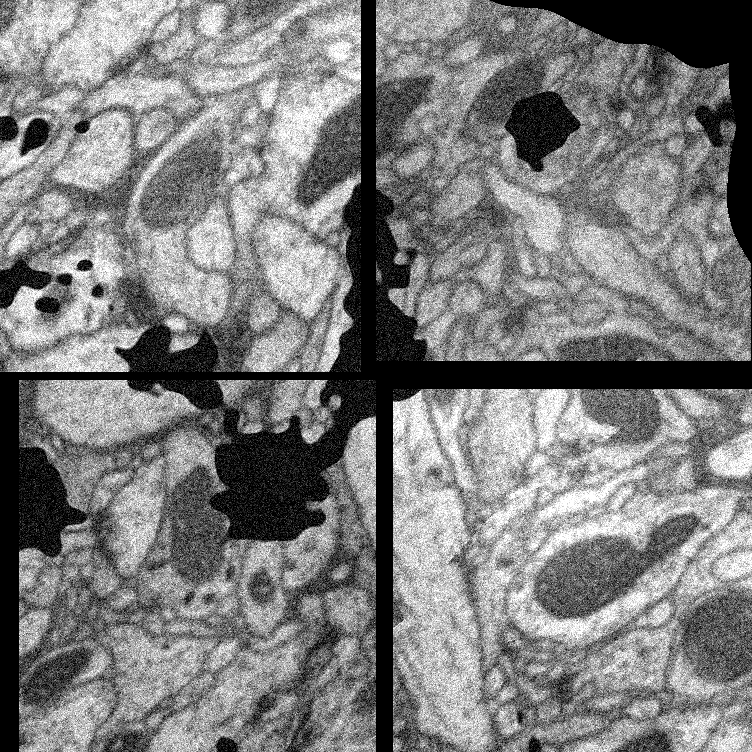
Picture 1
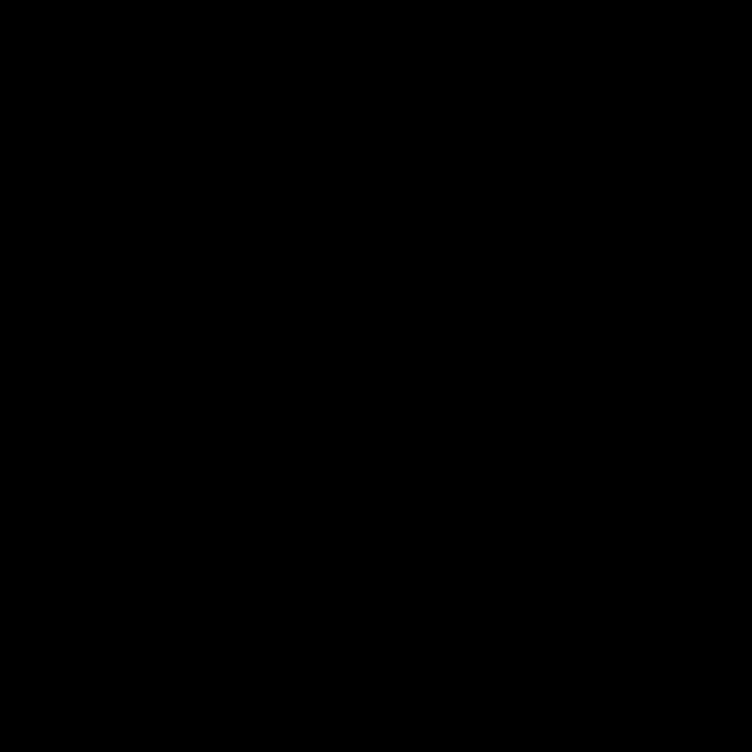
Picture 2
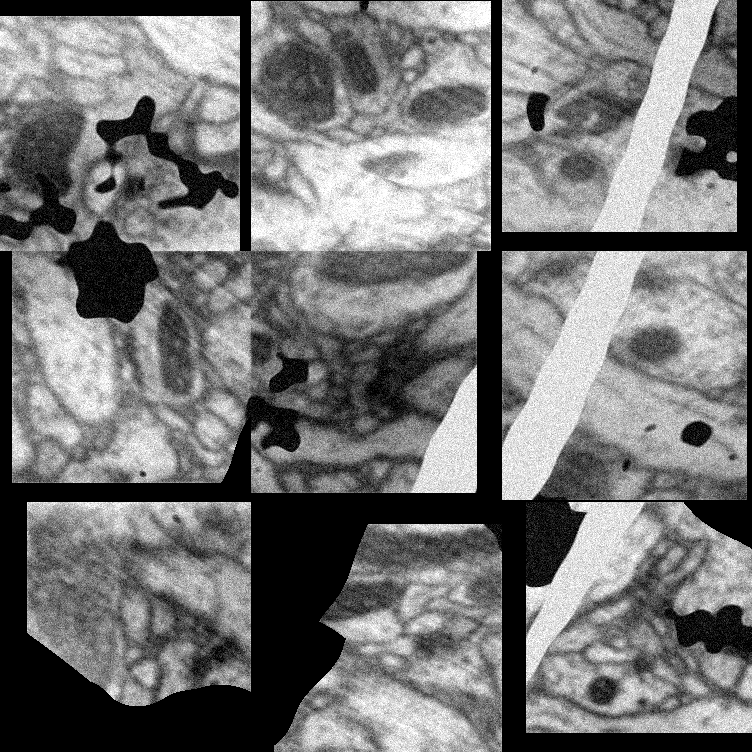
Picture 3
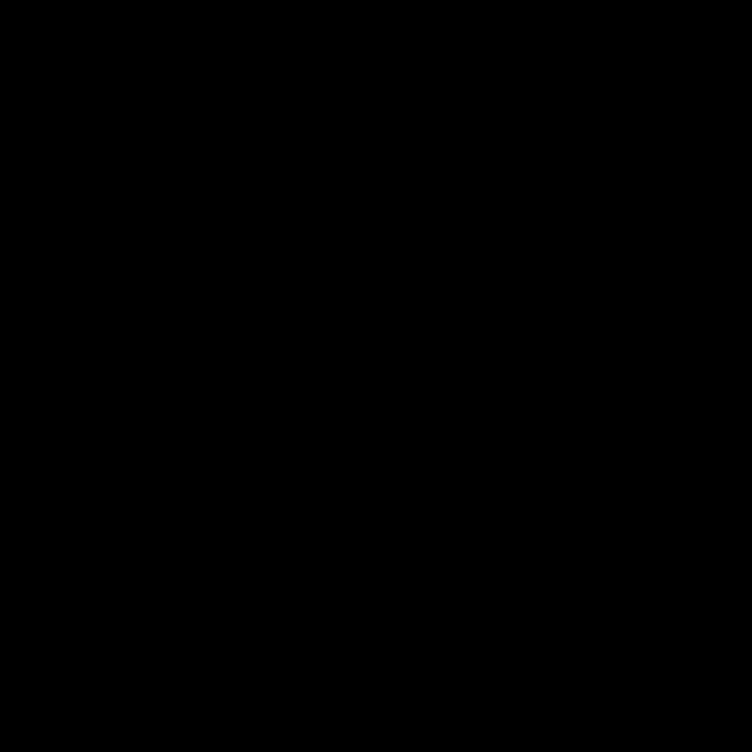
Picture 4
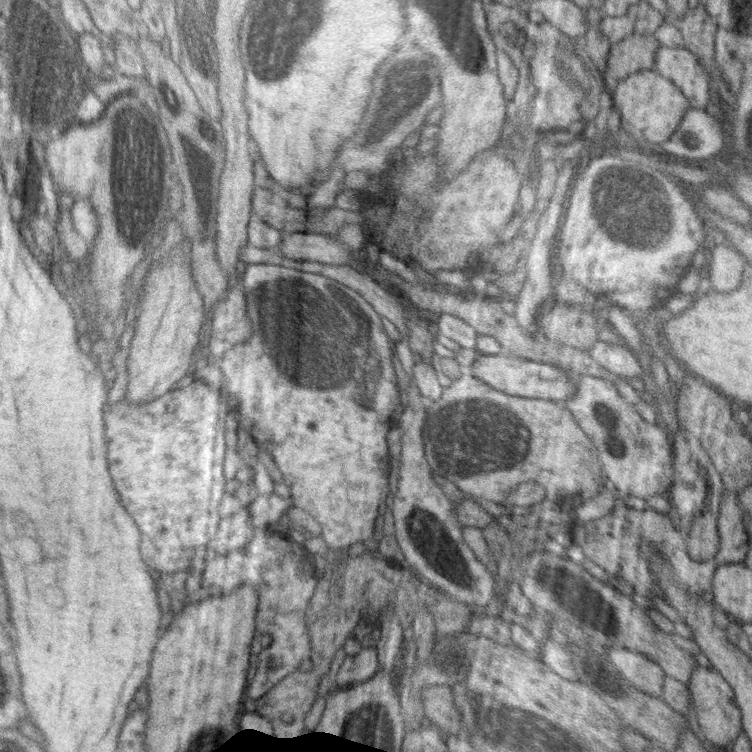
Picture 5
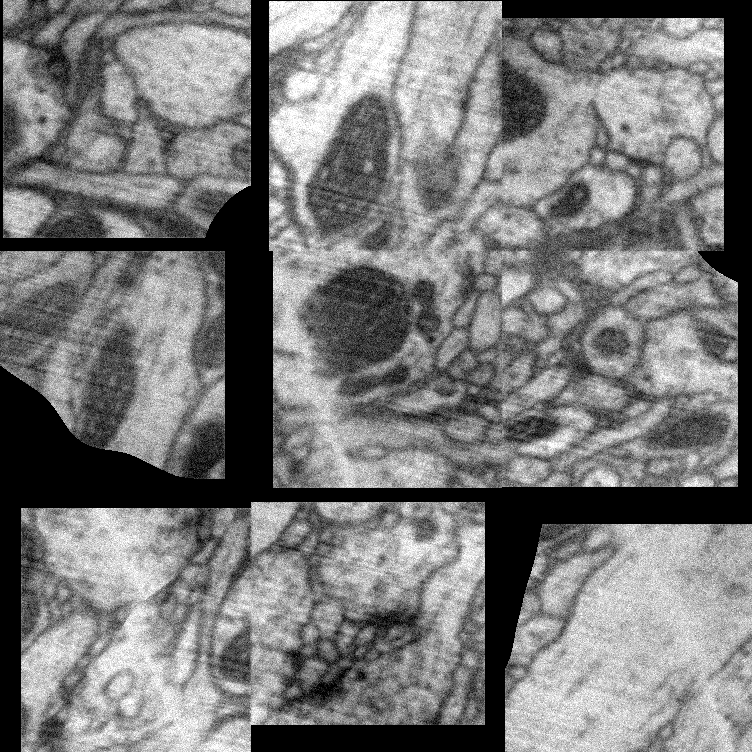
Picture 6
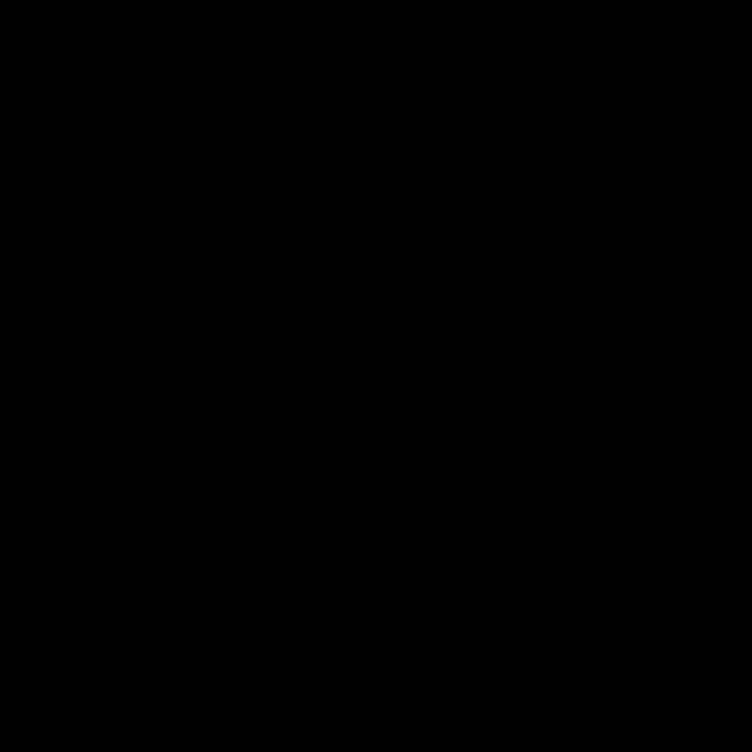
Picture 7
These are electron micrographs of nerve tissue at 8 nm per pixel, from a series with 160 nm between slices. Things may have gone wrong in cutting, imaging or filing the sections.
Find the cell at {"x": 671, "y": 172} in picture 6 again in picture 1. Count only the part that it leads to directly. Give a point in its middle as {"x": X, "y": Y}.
{"x": 45, "y": 592}

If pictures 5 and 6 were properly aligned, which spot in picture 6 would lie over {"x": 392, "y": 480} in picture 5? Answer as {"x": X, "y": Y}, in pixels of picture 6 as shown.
{"x": 457, "y": 708}

